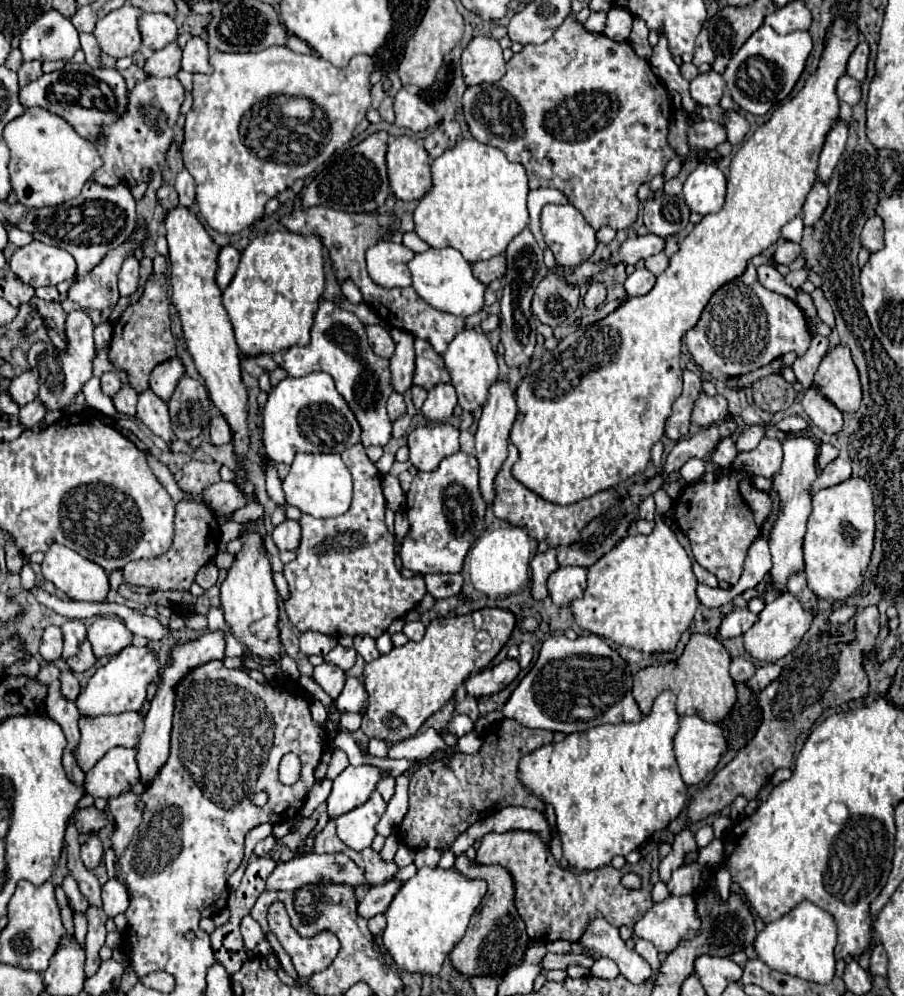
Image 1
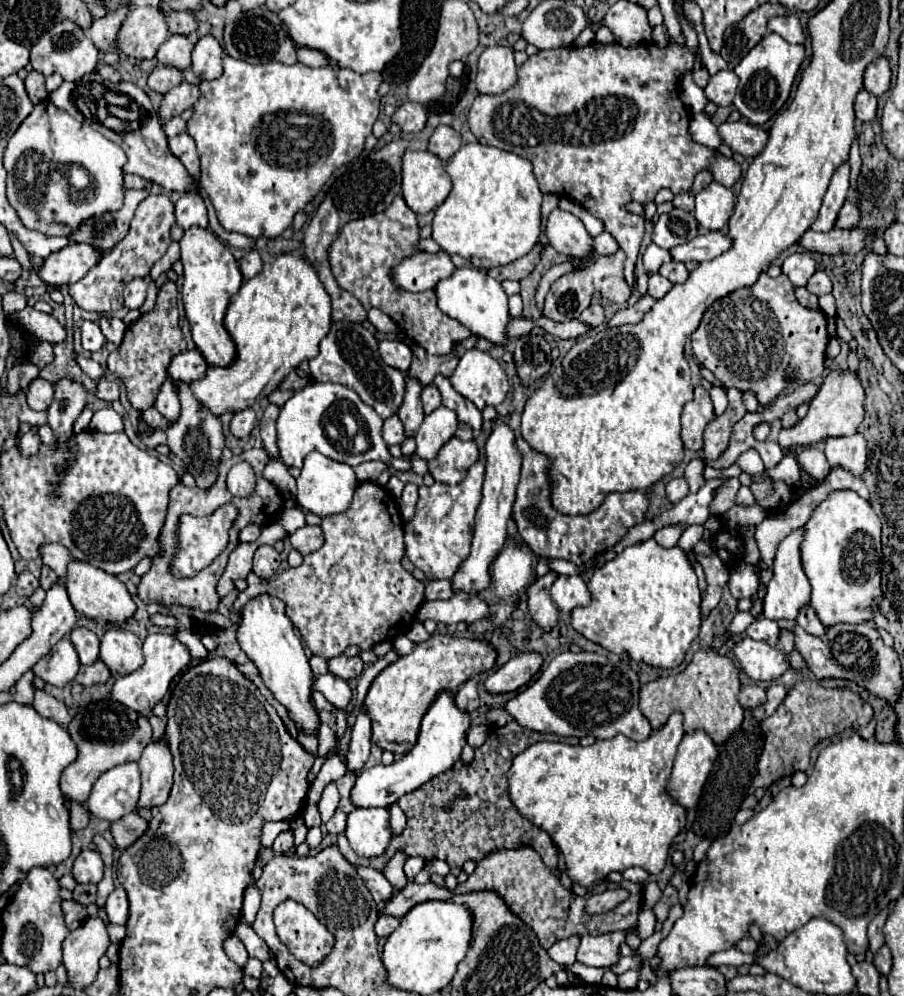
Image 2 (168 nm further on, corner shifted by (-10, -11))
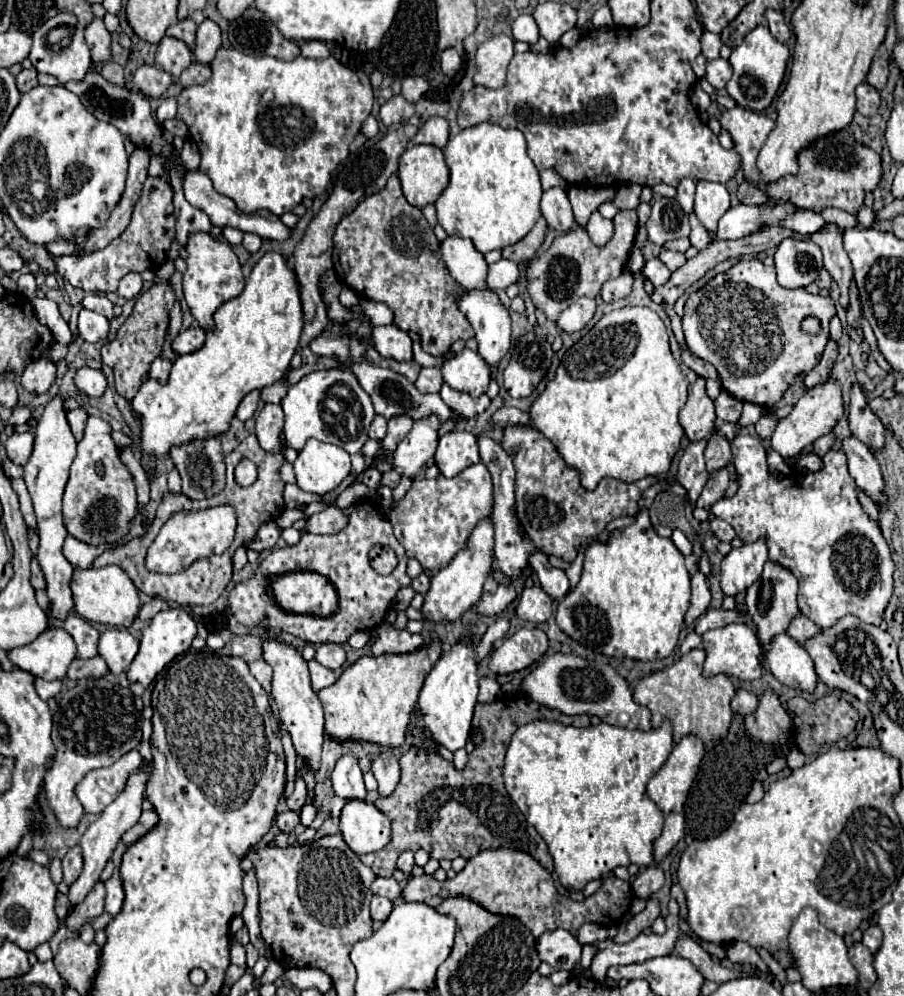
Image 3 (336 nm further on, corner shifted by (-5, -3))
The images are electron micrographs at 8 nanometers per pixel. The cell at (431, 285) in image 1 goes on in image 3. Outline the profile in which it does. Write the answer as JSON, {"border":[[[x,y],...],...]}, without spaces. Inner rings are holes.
{"border":[[[467,290],[459,298],[459,308],[475,328],[479,356],[489,368],[497,366],[509,350],[511,320],[501,300],[487,290]]]}

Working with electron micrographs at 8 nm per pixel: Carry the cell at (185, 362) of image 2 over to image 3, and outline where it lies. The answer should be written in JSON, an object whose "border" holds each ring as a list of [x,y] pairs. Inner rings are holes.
{"border":[[[191,326],[187,330],[183,330],[175,340],[173,340],[173,350],[177,354],[191,354],[195,350],[199,350],[205,342],[205,330],[199,326]]]}

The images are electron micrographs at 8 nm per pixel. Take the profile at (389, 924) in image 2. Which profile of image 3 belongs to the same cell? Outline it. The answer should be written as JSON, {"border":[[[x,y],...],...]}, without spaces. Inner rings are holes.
{"border":[[[373,896],[373,900],[371,900],[371,918],[373,918],[373,920],[385,922],[387,916],[391,914],[391,910],[393,910],[393,904],[391,904],[387,898],[383,898],[383,896]]]}

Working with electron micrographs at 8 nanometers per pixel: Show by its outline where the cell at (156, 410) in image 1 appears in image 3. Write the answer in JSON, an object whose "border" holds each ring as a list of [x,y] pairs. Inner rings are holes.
{"border":[[[159,356],[159,358],[155,358],[155,362],[151,364],[151,372],[149,372],[149,376],[155,378],[155,380],[165,382],[167,376],[169,376],[169,370],[171,370],[171,362],[167,362],[167,358]]]}

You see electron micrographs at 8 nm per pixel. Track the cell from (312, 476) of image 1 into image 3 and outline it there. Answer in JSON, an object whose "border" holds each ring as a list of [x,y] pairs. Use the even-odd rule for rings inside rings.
{"border":[[[309,438],[299,452],[295,464],[297,486],[305,492],[327,494],[333,492],[351,470],[351,456],[347,450]]]}

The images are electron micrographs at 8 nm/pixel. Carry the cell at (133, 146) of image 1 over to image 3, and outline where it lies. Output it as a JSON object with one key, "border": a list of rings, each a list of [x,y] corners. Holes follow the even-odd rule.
{"border":[[[191,62],[191,66],[187,70],[183,70],[183,74],[179,76],[179,84],[183,88],[187,88],[187,86],[193,86],[193,84],[207,82],[207,78],[211,78],[211,66],[201,64],[201,62]]]}

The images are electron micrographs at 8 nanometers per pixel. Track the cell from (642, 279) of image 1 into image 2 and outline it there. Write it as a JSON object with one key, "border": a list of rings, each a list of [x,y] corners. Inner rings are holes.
{"border":[[[654,274],[654,276],[650,276],[650,280],[648,280],[648,296],[652,296],[654,300],[660,300],[670,288],[672,288],[672,282],[666,280],[666,278],[660,276],[660,274]]]}

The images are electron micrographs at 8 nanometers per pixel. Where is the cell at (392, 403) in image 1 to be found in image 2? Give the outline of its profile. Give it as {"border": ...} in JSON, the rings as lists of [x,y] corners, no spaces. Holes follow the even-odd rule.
{"border":[[[392,416],[392,418],[386,418],[384,420],[384,428],[382,428],[382,434],[384,434],[384,442],[388,446],[392,444],[402,444],[404,442],[404,424],[400,422],[398,416]]]}

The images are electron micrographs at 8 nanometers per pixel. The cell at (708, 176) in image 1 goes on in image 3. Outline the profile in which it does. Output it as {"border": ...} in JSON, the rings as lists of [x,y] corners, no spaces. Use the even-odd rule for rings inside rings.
{"border":[[[697,182],[697,194],[695,194],[695,216],[699,222],[715,234],[715,226],[719,218],[727,212],[729,208],[729,192],[723,184],[719,182]]]}

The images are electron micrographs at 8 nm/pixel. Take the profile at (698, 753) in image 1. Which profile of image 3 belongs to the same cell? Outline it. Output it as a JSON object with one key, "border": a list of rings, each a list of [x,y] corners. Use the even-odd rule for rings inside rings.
{"border":[[[685,736],[669,754],[665,766],[647,782],[647,798],[651,798],[665,814],[681,812],[699,772],[701,758],[703,742],[697,736]]]}

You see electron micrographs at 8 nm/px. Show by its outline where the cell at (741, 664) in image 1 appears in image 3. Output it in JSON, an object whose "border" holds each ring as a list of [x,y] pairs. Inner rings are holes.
{"border":[[[737,690],[735,698],[731,700],[731,708],[735,714],[741,714],[741,716],[753,714],[757,710],[757,696],[747,690]]]}

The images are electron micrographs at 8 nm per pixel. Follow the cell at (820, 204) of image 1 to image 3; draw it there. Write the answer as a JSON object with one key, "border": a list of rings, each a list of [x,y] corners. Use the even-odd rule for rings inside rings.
{"border":[[[863,206],[863,208],[857,212],[857,218],[859,218],[859,226],[865,226],[865,228],[875,226],[875,210],[873,210],[873,208]]]}

